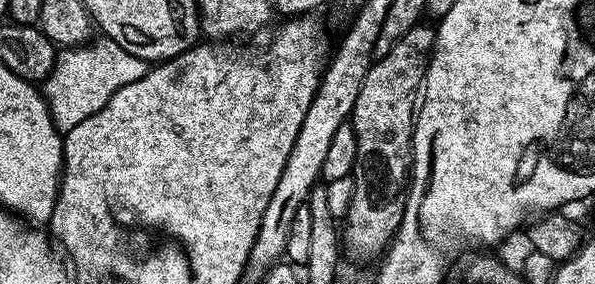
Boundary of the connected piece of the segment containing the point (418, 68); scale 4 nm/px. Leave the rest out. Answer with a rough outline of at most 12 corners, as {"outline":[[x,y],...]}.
{"outline":[[436,28],[371,64],[341,247],[386,252],[407,208],[417,100]]}

